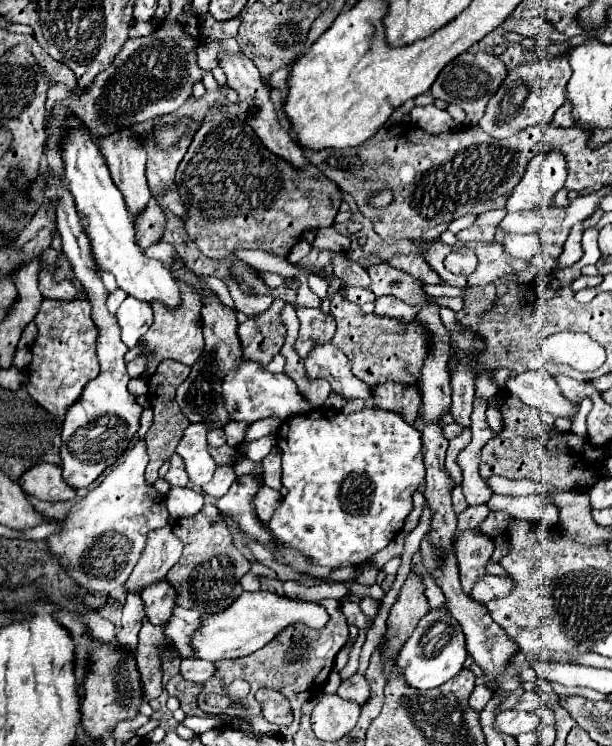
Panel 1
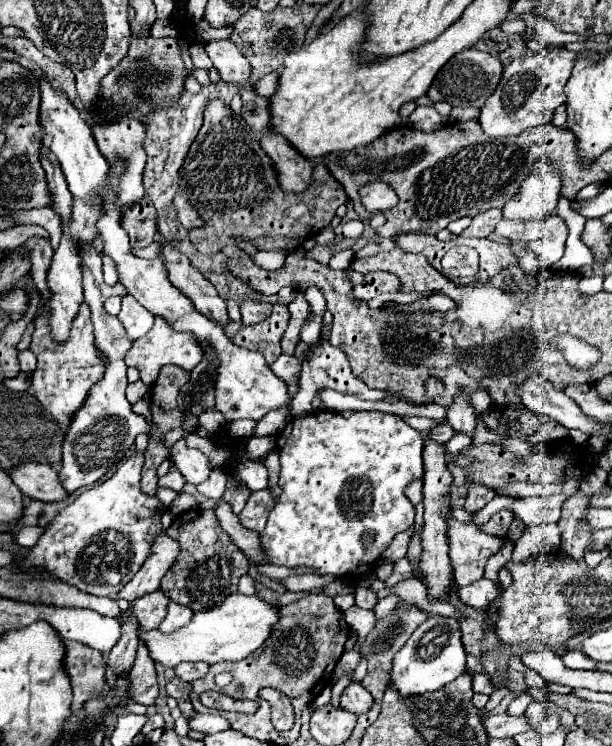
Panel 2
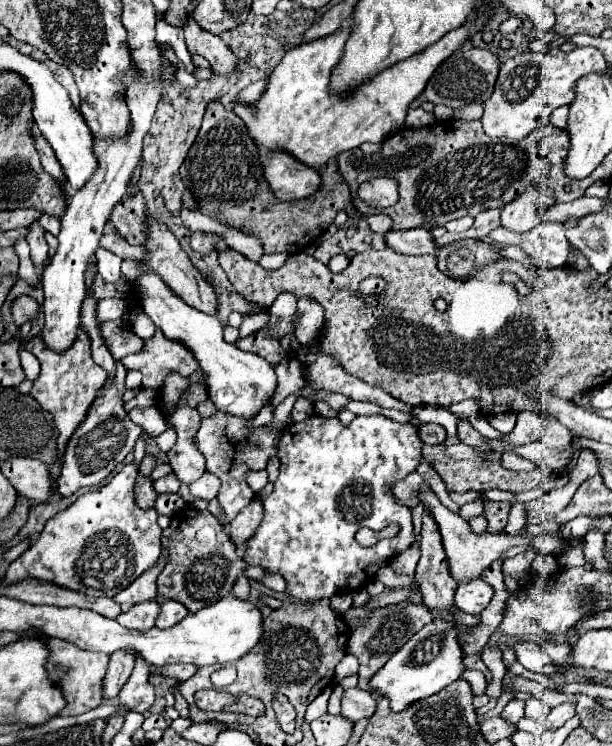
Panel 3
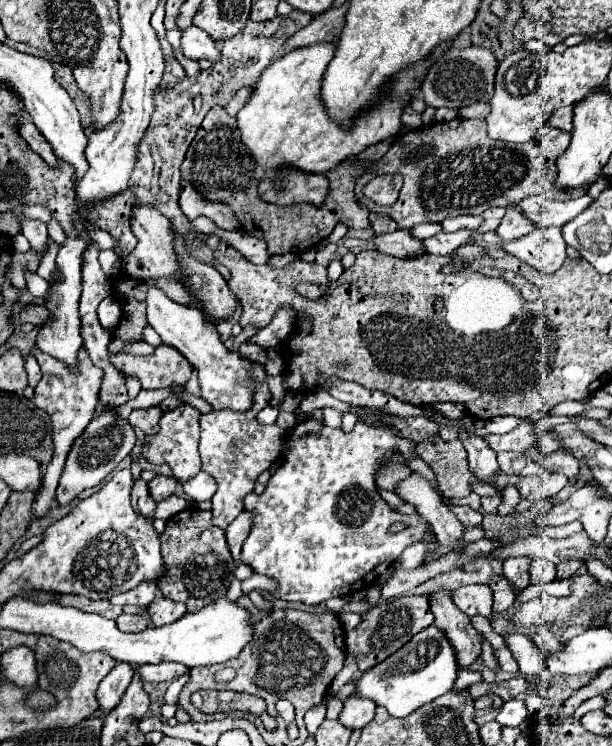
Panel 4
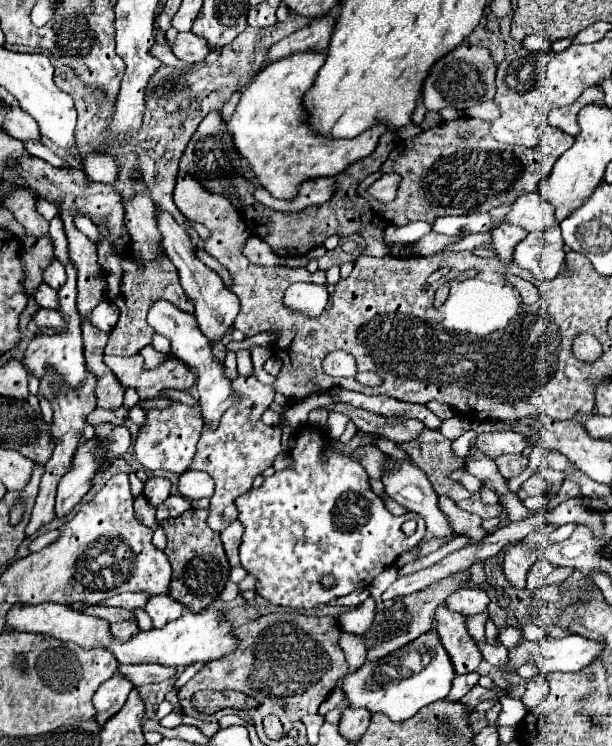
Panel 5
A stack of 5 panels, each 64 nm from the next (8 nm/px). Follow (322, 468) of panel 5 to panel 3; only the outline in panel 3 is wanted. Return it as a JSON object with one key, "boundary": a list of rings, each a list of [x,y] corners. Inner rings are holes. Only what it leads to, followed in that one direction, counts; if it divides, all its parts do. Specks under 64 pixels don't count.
{"boundary":[[[314,414],[304,422],[296,422],[284,428],[278,446],[280,474],[274,482],[272,494],[262,498],[264,518],[256,534],[246,542],[244,560],[264,568],[266,572],[280,574],[288,584],[286,594],[302,602],[316,602],[338,592],[348,592],[354,576],[354,590],[358,586],[366,586],[374,580],[382,566],[386,566],[394,556],[416,542],[412,512],[410,508],[396,502],[396,498],[390,494],[390,484],[416,470],[422,460],[420,448],[422,440],[418,438],[416,428],[388,420],[384,416],[356,416],[350,426],[342,426],[338,418],[324,418]],[[392,522],[400,524],[400,536],[396,538],[378,540],[368,548],[358,544],[354,538],[354,534],[364,526],[378,532]]]}

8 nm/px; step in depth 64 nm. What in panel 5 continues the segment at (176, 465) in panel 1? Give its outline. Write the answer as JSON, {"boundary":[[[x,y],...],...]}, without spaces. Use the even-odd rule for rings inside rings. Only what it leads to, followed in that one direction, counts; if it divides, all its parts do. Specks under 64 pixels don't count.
{"boundary":[[[148,478],[144,482],[144,496],[152,506],[160,506],[170,496],[170,480],[166,478]]]}

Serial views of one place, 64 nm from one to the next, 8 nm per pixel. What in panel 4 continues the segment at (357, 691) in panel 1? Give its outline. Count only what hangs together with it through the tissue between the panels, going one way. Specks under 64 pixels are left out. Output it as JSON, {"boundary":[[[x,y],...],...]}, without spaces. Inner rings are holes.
{"boundary":[[[348,696],[344,700],[344,710],[338,718],[340,724],[344,724],[348,730],[362,730],[374,716],[374,704],[372,700],[366,698],[356,698],[356,696]]]}

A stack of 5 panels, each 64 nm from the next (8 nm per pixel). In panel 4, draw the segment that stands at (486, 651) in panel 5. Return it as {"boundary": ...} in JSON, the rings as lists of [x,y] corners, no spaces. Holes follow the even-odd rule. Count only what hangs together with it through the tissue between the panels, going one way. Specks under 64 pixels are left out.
{"boundary":[[[507,647],[495,650],[494,656],[497,659],[501,670],[509,673],[515,673],[519,671],[518,663],[513,658],[512,653]]]}

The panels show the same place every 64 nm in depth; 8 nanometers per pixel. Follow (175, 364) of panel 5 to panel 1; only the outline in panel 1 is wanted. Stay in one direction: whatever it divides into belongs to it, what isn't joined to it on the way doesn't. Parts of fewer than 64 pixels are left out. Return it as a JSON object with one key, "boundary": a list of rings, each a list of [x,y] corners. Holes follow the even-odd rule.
{"boundary":[[[178,282],[180,290],[182,290],[182,304],[176,312],[168,312],[168,308],[164,304],[154,304],[154,324],[150,326],[150,330],[138,340],[136,348],[130,350],[126,354],[126,362],[134,360],[136,356],[140,354],[148,354],[148,364],[146,364],[146,376],[152,376],[152,372],[156,372],[158,364],[162,360],[176,360],[176,362],[182,362],[186,366],[192,366],[202,350],[204,350],[204,338],[202,338],[202,328],[198,324],[198,318],[200,318],[200,308],[202,308],[202,300],[200,300],[200,294],[186,286],[184,282]]]}

